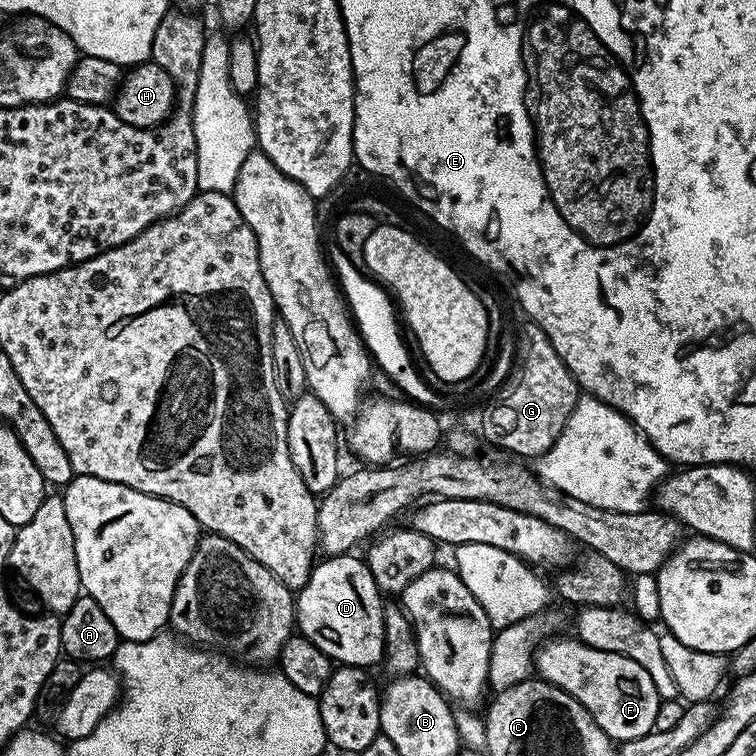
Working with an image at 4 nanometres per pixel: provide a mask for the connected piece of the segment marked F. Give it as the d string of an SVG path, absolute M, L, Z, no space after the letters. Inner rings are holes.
M577 638L554 639L549 639L535 654L534 668L539 679L566 690L614 742L642 738L642 734L654 731L661 698L642 666L620 653L592 649Z

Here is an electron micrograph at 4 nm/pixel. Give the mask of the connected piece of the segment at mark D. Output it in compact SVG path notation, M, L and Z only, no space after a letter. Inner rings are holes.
M356 554L330 556L321 559L312 569L312 576L304 588L299 589L295 597L296 628L322 654L326 654L337 665L350 668L371 669L372 664L379 665L384 659L384 606L380 588L374 582L367 563Z

